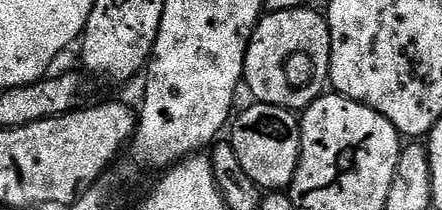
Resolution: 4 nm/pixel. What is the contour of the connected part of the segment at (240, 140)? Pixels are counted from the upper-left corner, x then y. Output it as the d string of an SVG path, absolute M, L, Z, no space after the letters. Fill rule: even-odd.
M258 102L252 103L252 105L252 108L245 109L240 116L238 113L234 117L229 128L229 133L231 132L229 142L233 146L233 150L237 150L237 159L241 161L245 174L249 174L249 178L253 178L253 182L257 182L259 188L264 190L290 189L291 180L299 165L299 151L301 150L300 117L290 108L278 108L272 104L260 104Z

